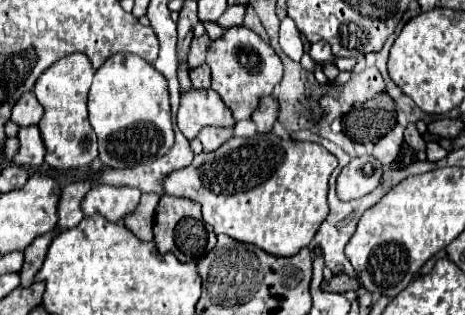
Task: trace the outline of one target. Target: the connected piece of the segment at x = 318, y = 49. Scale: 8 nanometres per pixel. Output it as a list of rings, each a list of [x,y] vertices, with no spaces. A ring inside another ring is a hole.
[[[321,40],[321,42],[315,42],[313,46],[311,46],[311,58],[315,60],[315,62],[329,62],[331,58],[333,58],[333,52],[331,52],[331,46],[325,42],[325,40]]]

